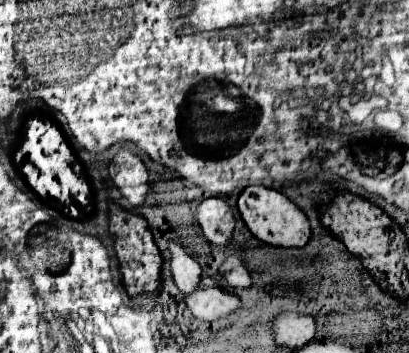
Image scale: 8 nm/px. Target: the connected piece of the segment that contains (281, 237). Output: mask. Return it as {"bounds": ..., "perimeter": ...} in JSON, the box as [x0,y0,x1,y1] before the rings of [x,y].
{"bounds":[238,185,312,249],"perimeter":[[[262,185],[248,187],[238,197],[238,209],[240,209],[240,215],[246,223],[246,227],[250,229],[250,233],[266,245],[284,247],[284,249],[302,249],[312,237],[308,217],[280,191],[266,189]]]}

